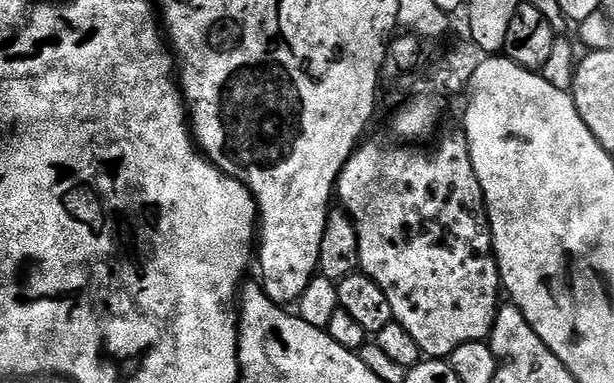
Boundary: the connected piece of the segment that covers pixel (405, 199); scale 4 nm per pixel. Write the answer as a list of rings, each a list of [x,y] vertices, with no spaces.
[[[456,129],[456,131],[447,131],[443,136],[440,134],[438,138],[434,140],[435,151],[423,151],[427,149],[420,149],[415,145],[400,145],[398,142],[390,141],[386,143],[383,139],[371,139],[360,142],[356,147],[355,152],[349,157],[349,161],[341,169],[339,174],[339,182],[337,184],[337,199],[341,202],[342,210],[346,211],[347,215],[355,222],[355,228],[357,229],[357,237],[359,238],[359,266],[362,274],[368,275],[377,285],[381,285],[381,293],[385,293],[385,297],[389,297],[389,309],[393,309],[393,320],[396,323],[400,323],[405,329],[409,329],[409,333],[413,336],[413,341],[417,341],[420,352],[424,356],[432,359],[447,359],[453,353],[453,349],[458,349],[461,345],[469,345],[470,343],[484,342],[490,336],[493,329],[493,321],[497,317],[499,308],[501,306],[501,280],[499,278],[499,263],[495,260],[495,243],[491,239],[491,223],[487,220],[487,205],[483,201],[483,190],[481,185],[477,181],[477,173],[473,173],[473,161],[471,160],[471,154],[469,153],[469,145],[467,144],[467,132],[462,129]]]

